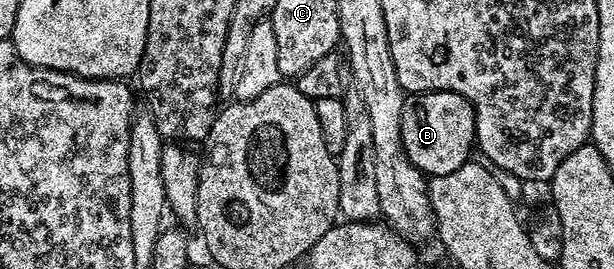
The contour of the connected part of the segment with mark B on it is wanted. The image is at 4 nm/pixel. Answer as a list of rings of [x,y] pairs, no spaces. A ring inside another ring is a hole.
[[[424,91],[418,97],[404,98],[401,109],[401,141],[411,164],[424,175],[434,177],[453,173],[472,158],[471,147],[473,151],[477,143],[475,111],[469,100],[452,91]]]

